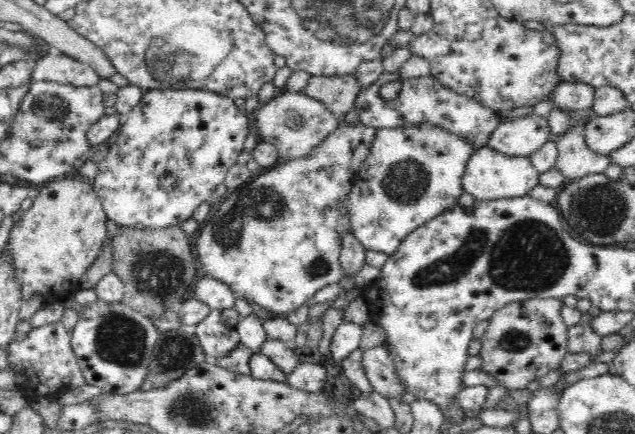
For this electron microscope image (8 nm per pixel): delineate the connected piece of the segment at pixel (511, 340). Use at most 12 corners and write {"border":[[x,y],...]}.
{"border":[[562,298],[508,303],[480,337],[481,371],[527,389],[567,351]]}

